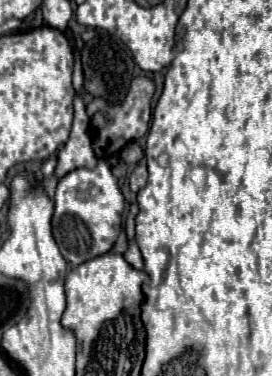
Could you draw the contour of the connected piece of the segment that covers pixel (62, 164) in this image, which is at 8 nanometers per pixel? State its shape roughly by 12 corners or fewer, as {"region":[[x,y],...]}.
{"region":[[74,96],[72,132],[58,152],[56,176],[94,168],[90,118]]}

